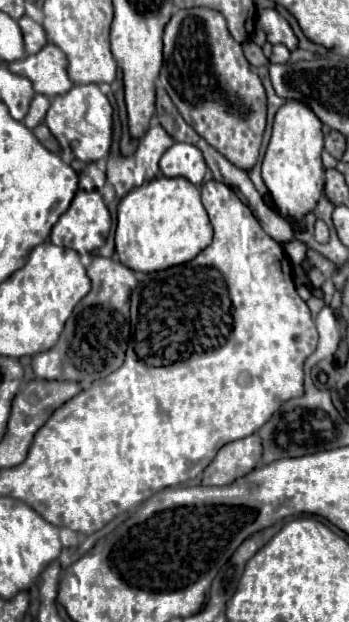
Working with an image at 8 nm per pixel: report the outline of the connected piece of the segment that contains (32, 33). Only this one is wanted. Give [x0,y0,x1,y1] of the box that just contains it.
[18,16,46,54]

